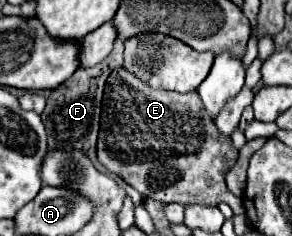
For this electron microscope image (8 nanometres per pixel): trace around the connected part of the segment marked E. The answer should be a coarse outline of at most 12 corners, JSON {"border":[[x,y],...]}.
{"border":[[105,84],[97,158],[163,204],[243,200],[197,92]]}

